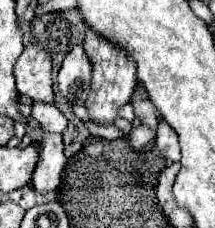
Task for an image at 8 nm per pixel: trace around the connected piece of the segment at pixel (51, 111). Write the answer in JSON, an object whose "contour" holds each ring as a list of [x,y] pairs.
{"contour":[[[34,102],[32,104],[32,118],[40,124],[44,132],[62,132],[68,124],[64,114],[54,106],[46,102]]]}

